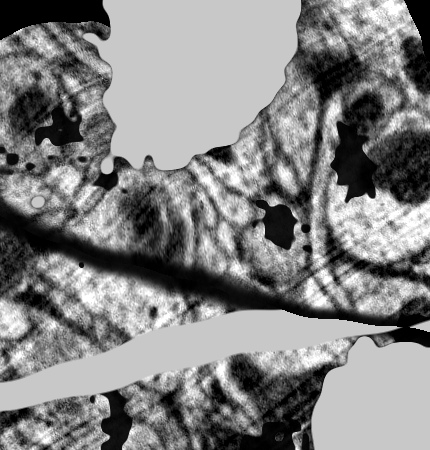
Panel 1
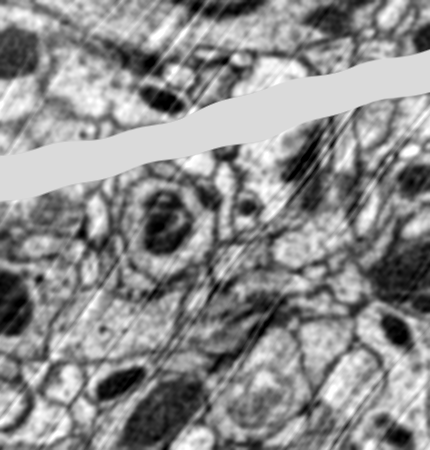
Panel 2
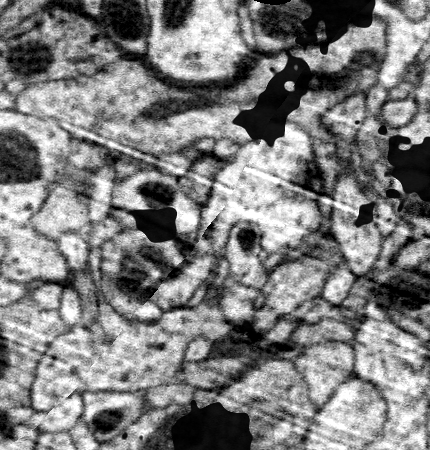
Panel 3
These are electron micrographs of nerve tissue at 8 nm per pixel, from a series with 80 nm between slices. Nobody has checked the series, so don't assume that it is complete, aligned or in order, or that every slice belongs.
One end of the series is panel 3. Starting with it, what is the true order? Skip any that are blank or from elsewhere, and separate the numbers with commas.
3, 2, 1

